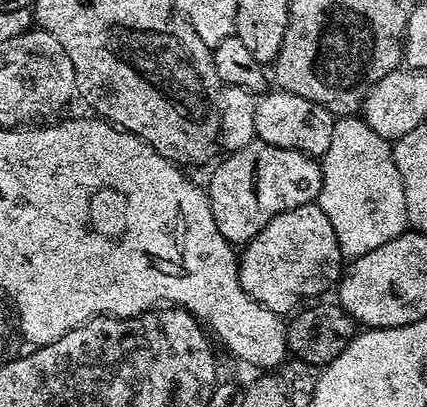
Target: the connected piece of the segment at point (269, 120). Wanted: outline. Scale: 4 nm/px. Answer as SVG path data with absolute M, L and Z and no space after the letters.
M283 90L265 91L257 99L254 112L254 130L256 139L270 146L278 146L286 150L298 150L313 158L322 158L330 148L337 117L330 110L318 106L318 102L310 102L310 98L298 98L298 94L290 94Z

